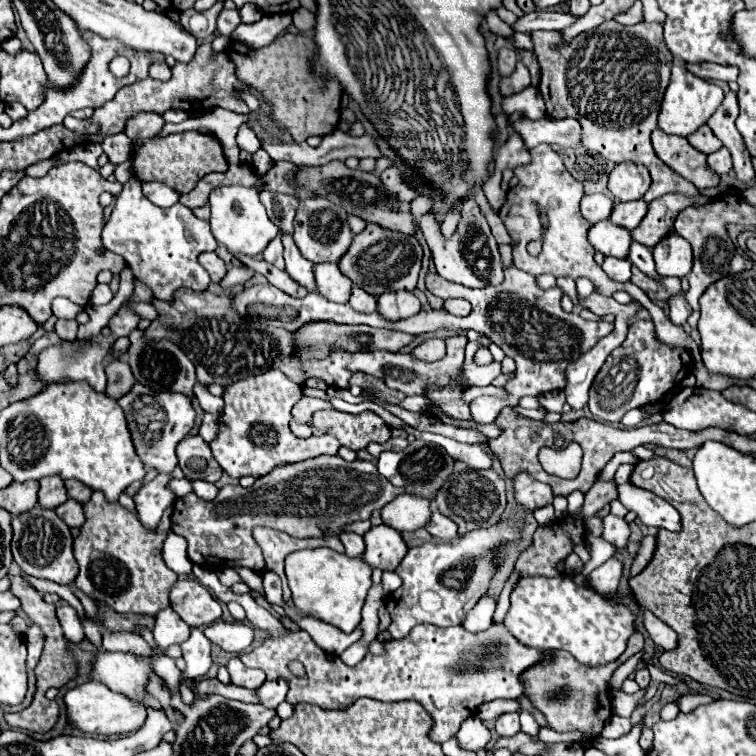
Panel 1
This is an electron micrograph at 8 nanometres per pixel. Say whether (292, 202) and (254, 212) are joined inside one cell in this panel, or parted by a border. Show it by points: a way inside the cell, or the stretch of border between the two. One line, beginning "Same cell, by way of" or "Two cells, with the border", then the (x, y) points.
Two cells, with the border (259, 192), (261, 202), (266, 208), (268, 217), (272, 223), (279, 227), (280, 235)

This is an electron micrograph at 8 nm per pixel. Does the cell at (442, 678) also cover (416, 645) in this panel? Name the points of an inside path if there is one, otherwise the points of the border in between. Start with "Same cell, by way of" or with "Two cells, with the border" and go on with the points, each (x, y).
Same cell, by way of (432, 661)

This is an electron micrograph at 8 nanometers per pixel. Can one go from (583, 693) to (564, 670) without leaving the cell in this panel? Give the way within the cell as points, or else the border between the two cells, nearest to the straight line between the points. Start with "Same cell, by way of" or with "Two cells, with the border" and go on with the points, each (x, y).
Same cell, by way of (579, 679)

